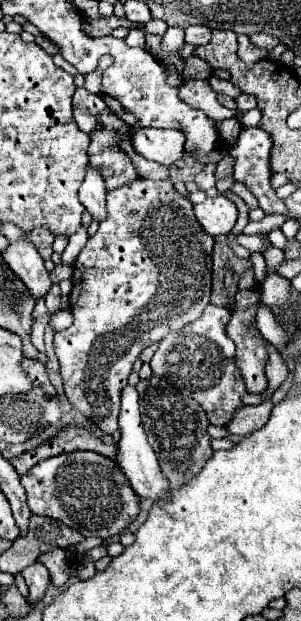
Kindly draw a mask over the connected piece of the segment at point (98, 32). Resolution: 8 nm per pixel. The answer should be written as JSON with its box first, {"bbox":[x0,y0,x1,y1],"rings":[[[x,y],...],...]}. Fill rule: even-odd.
{"bbox":[83,17,133,37],"rings":[[[109,17],[109,19],[85,19],[83,21],[83,29],[87,35],[91,37],[103,37],[103,35],[111,35],[113,29],[117,27],[127,27],[127,29],[133,29],[133,23],[127,23],[125,19],[119,19],[119,17]]]}

